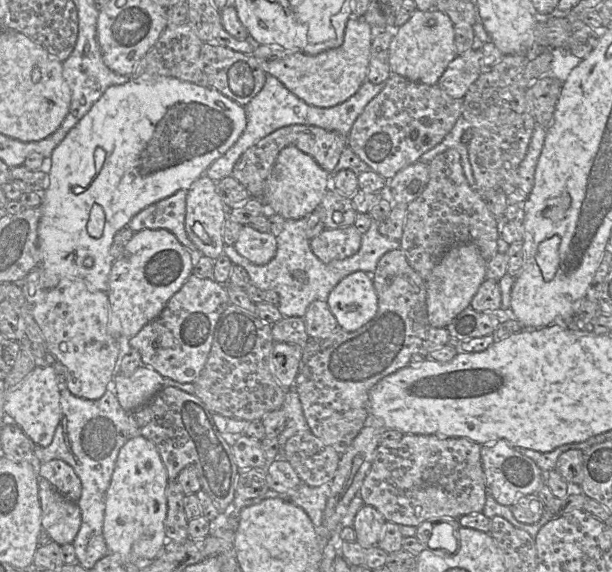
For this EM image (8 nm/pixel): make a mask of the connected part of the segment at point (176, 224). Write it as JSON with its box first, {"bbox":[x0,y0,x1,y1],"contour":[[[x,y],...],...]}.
{"bbox":[127,190,204,265],"contour":[[[178,190],[171,196],[142,209],[128,221],[127,225],[134,233],[143,229],[170,231],[190,252],[194,265],[198,258],[204,255],[189,239],[185,230],[186,195],[187,190]]]}

